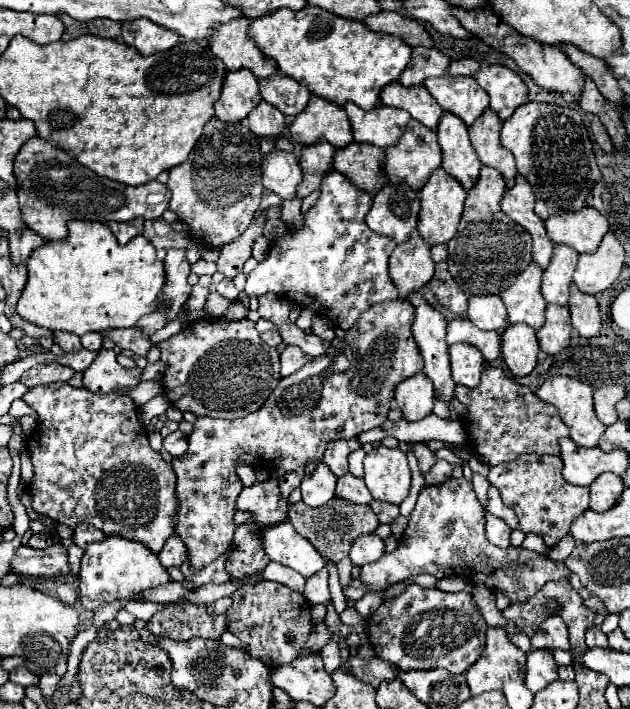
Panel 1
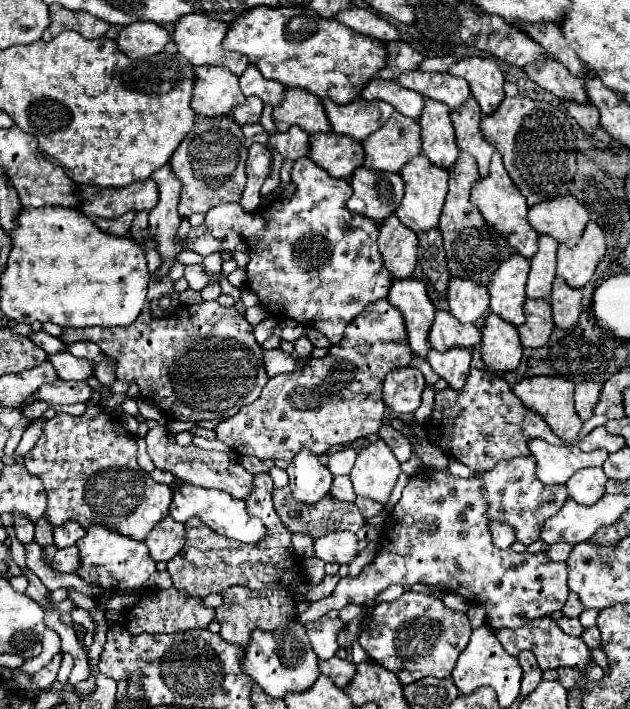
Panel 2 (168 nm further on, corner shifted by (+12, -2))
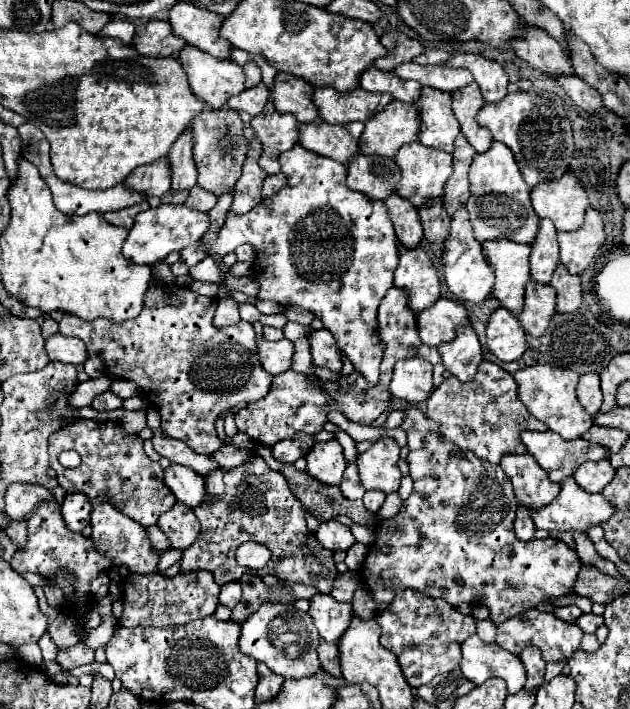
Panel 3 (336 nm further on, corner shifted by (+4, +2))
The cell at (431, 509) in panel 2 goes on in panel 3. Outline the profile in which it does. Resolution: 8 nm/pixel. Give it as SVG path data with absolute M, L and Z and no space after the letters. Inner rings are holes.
M406 407L402 429L408 435L408 465L414 489L402 503L402 509L392 519L382 519L376 525L376 539L364 559L364 569L370 577L370 589L378 611L384 611L394 595L404 589L418 589L430 597L440 597L452 607L460 603L484 605L492 611L492 623L500 625L508 617L532 609L542 601L562 597L574 585L582 567L574 549L562 539L548 537L520 541L514 535L514 517L518 501L506 473L500 465L478 459L472 451L464 451L452 441L442 439L440 425L424 415L420 407Z

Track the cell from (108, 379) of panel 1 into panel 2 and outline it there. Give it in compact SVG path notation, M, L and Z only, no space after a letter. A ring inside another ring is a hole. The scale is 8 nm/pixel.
M68 351L64 353L56 353L52 359L54 369L58 371L60 379L66 381L88 381L90 377L94 377L94 363L90 359L80 359L70 355Z

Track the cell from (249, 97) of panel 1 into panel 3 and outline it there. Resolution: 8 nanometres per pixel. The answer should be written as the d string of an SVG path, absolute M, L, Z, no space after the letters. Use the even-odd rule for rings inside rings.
M184 45L178 61L182 63L182 67L188 75L188 83L192 87L192 91L212 109L222 109L226 105L228 97L244 91L244 69L230 59L216 59L216 57L200 51L194 45Z

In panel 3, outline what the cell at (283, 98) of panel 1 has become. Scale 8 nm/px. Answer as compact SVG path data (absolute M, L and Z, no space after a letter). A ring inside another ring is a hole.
M248 61L244 65L244 73L246 73L246 87L254 87L254 85L258 85L262 81L260 79L260 67L254 61Z

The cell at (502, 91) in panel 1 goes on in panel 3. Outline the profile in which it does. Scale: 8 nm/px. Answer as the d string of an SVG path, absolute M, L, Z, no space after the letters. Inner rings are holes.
M462 53L462 55L452 55L444 65L466 67L474 75L474 81L480 85L486 103L498 103L508 93L506 91L508 75L502 69L502 65L498 65L496 61L490 61L476 53Z

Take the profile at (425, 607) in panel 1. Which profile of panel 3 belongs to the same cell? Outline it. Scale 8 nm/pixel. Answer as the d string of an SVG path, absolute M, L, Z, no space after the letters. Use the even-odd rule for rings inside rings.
M414 589L400 591L394 597L392 605L388 605L384 613L376 615L376 621L382 627L380 643L396 653L404 679L414 689L426 685L440 673L454 671L460 663L460 645L464 643L464 639L476 633L474 617L464 617L444 599L434 599Z

